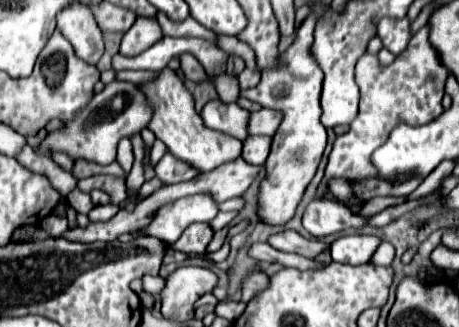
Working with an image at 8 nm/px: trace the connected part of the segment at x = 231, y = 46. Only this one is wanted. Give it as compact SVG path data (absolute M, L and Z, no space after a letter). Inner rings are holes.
M216 36L216 46L222 48L224 52L228 52L228 54L242 56L248 68L258 70L256 64L254 64L254 54L252 54L252 50L250 50L244 42L240 42L238 38L234 38L234 36Z

